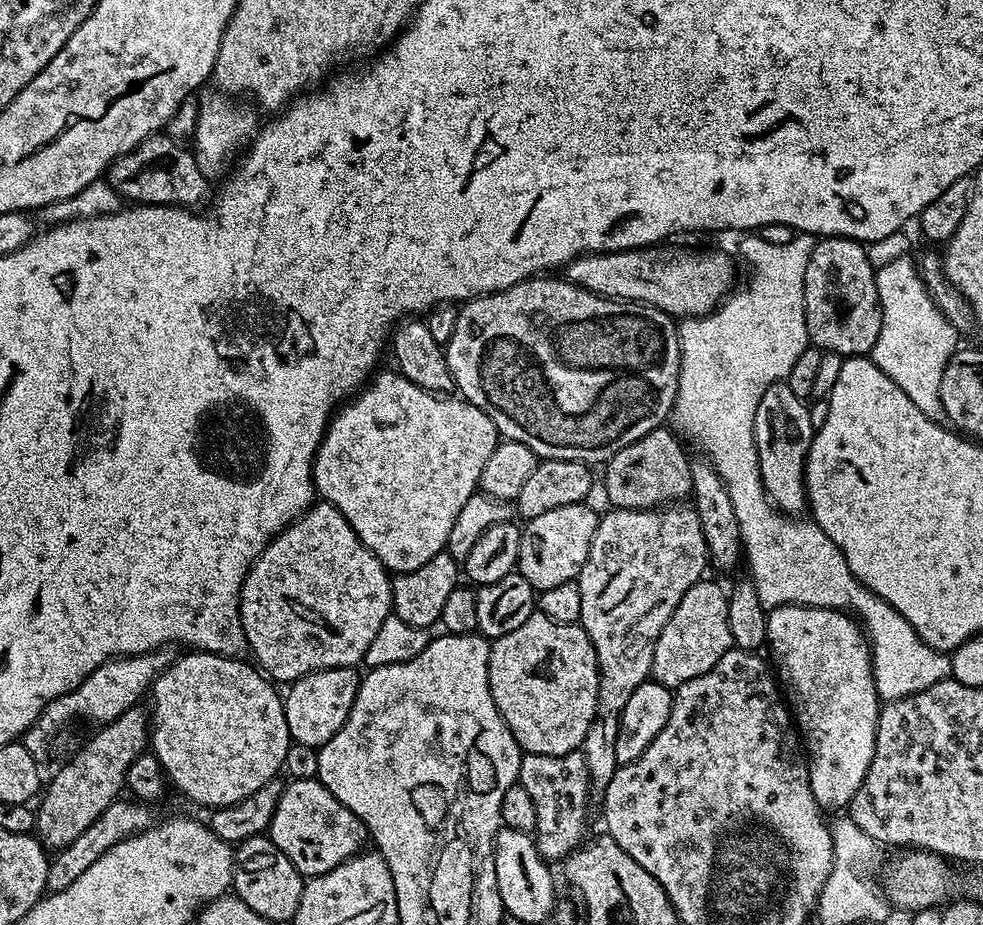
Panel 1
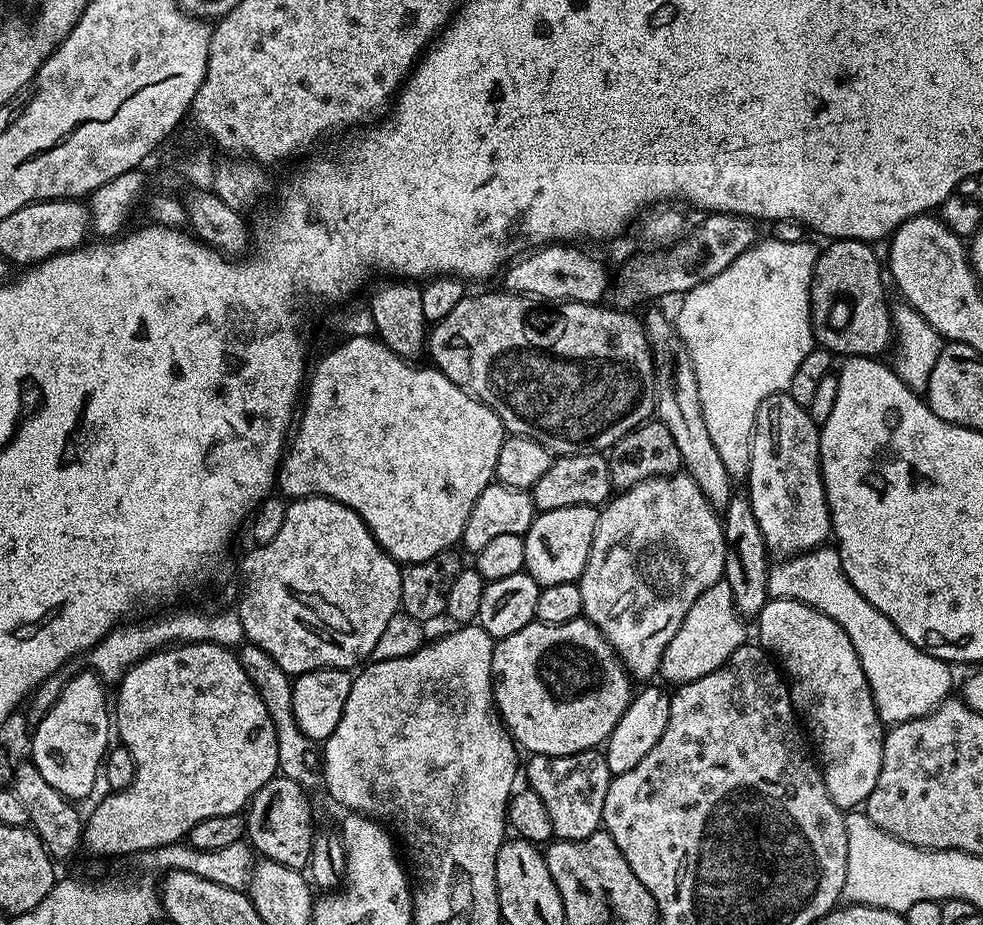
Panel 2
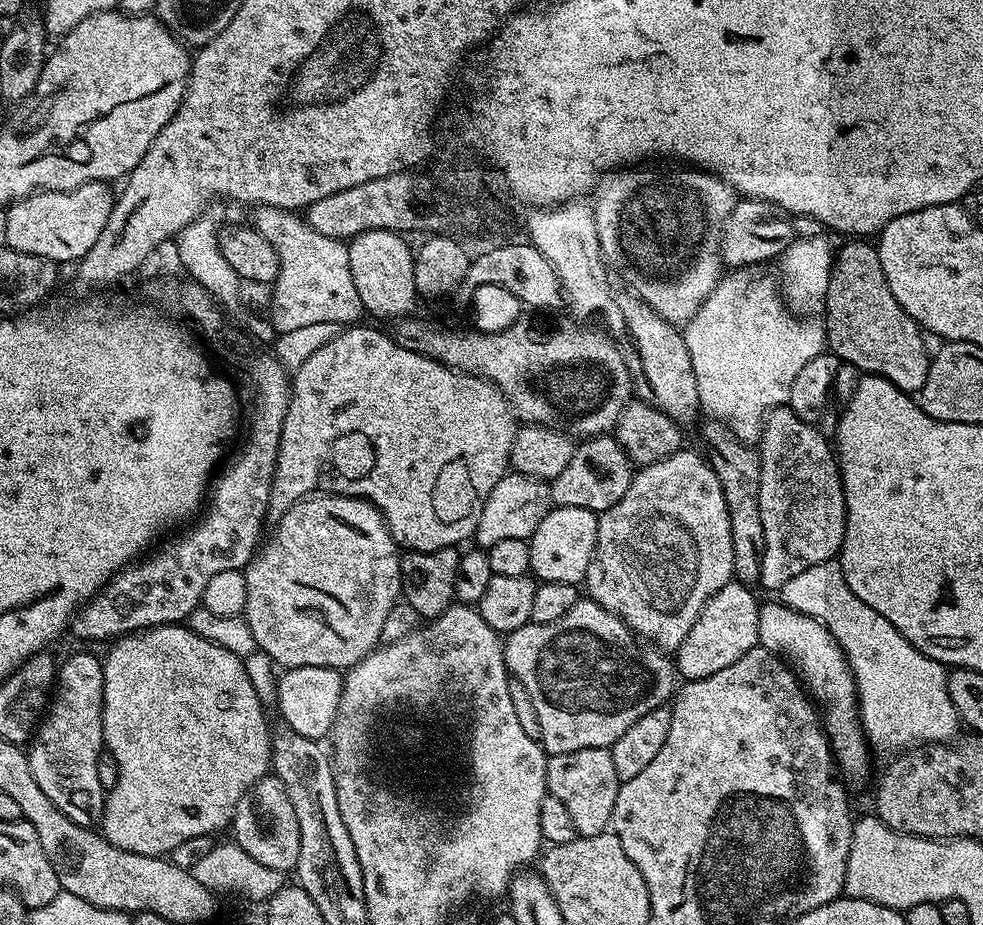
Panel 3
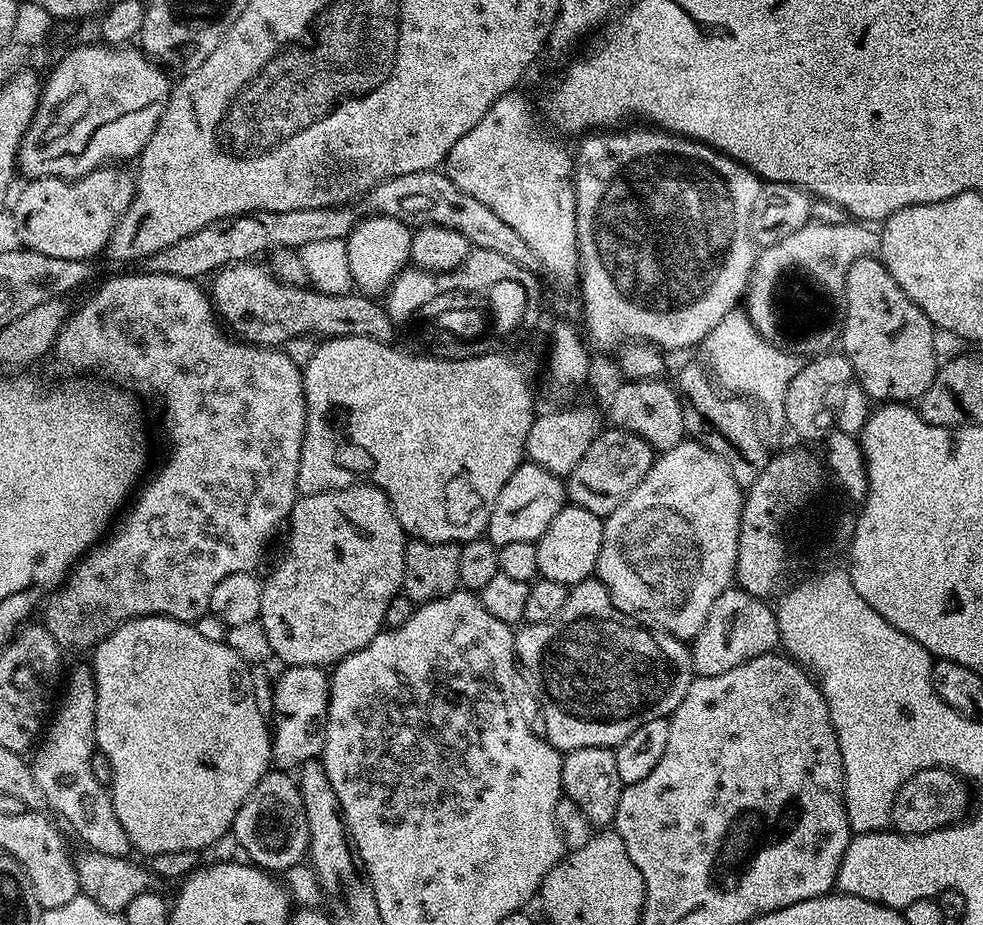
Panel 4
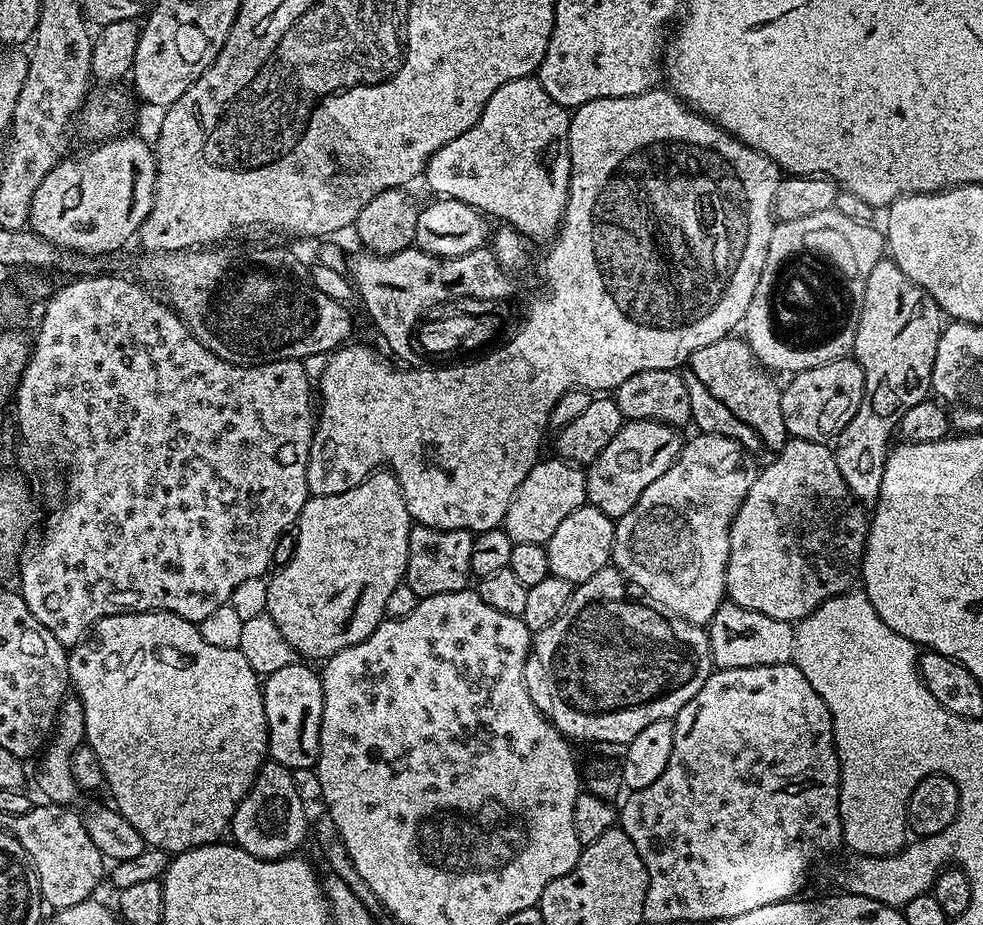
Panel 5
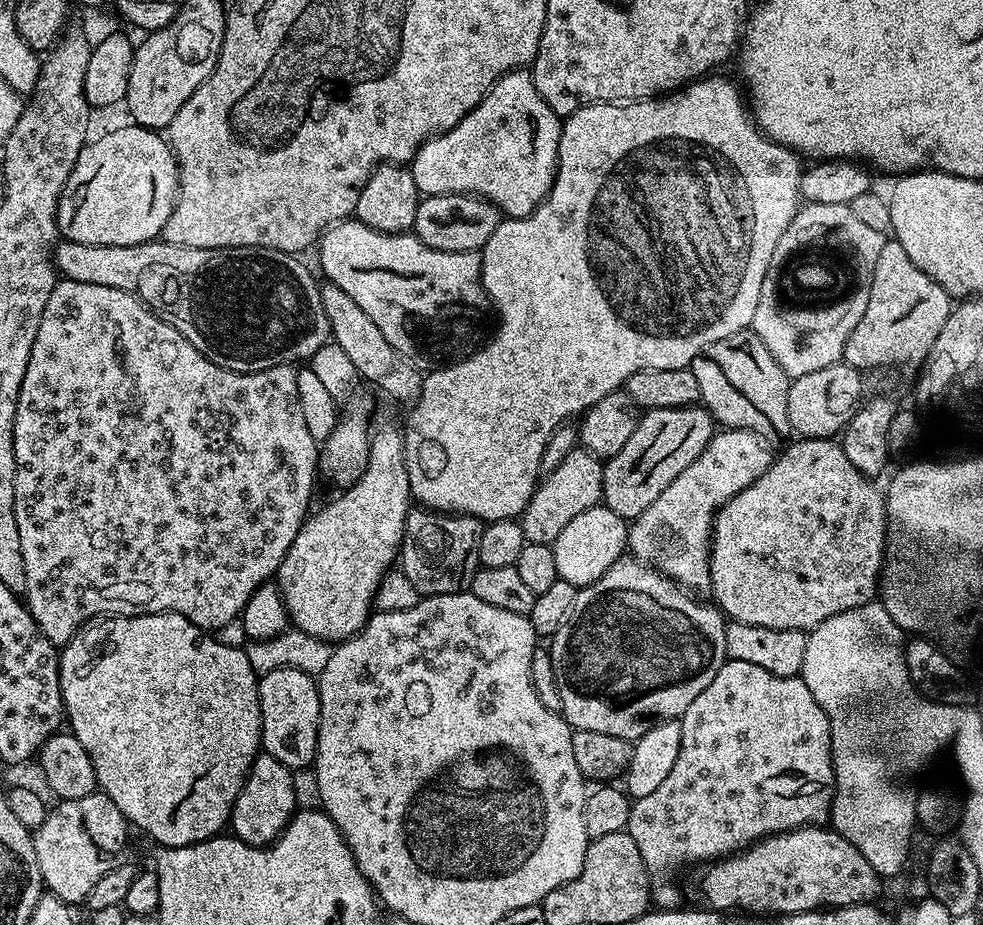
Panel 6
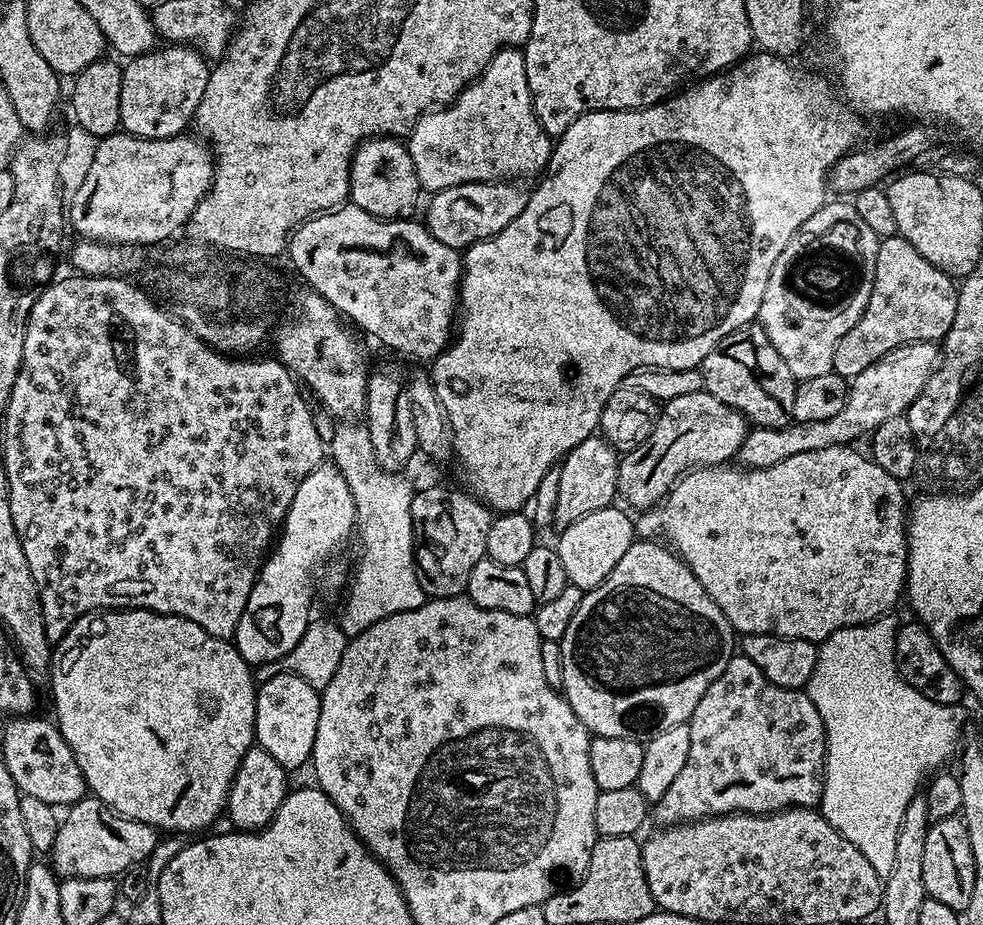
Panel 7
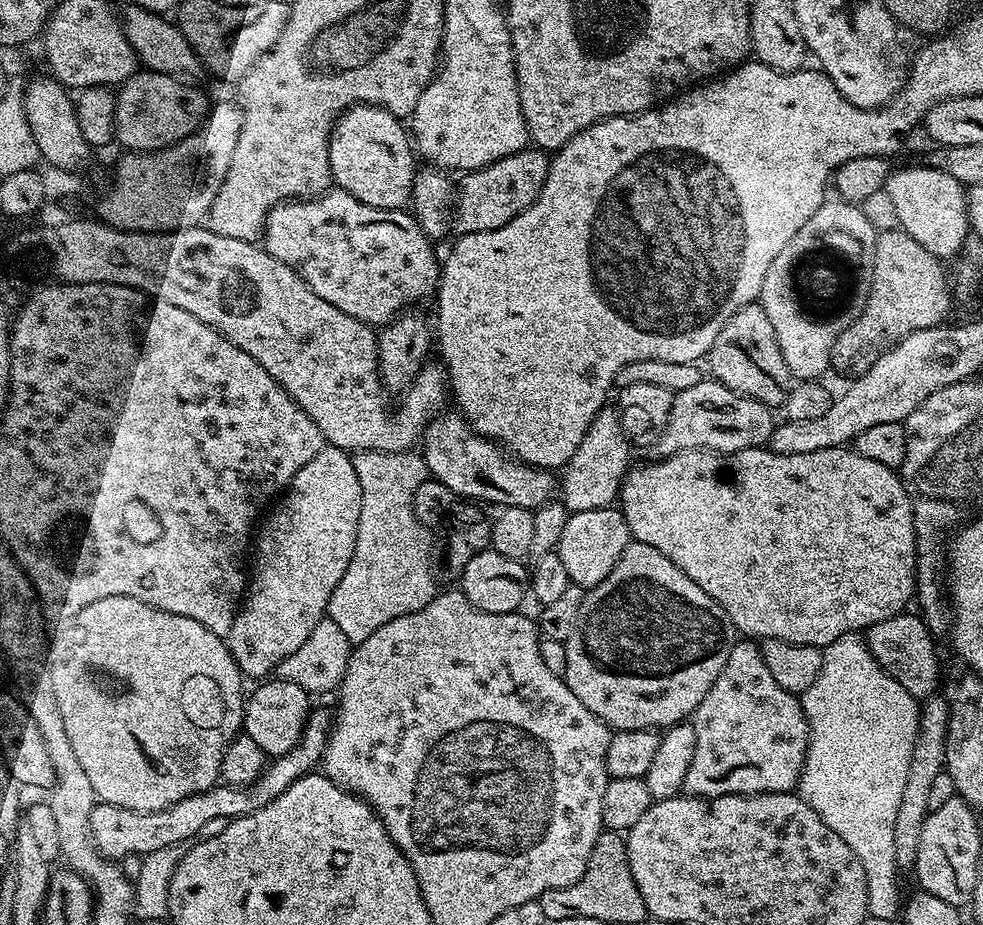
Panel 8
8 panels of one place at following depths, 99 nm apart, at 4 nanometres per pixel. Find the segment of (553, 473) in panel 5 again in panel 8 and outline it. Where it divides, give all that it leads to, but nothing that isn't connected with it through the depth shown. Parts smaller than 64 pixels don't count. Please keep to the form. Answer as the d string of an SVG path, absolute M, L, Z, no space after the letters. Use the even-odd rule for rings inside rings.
M611 406L601 408L596 420L586 430L574 458L564 465L558 480L558 496L569 513L582 510L598 510L617 503L620 486L630 467L628 461L628 440L624 437L626 425L621 413Z

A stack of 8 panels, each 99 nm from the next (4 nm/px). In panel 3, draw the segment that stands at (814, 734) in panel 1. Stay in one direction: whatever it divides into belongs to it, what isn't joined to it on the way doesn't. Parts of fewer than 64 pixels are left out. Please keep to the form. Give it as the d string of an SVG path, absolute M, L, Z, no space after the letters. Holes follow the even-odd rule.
M760 604L758 614L759 647L790 662L797 677L802 681L809 697L822 713L822 723L832 745L832 754L839 771L845 777L860 776L868 768L870 745L860 723L860 705L856 699L856 683L844 651L820 620L787 608L785 604Z

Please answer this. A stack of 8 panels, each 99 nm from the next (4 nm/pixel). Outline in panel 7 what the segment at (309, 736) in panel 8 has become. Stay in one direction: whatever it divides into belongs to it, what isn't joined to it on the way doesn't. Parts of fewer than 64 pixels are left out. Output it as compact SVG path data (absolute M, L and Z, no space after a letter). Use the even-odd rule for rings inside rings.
M83 798L67 809L51 855L56 856L54 868L61 877L119 877L127 868L143 865L158 843L157 829L137 820L120 816L95 798Z

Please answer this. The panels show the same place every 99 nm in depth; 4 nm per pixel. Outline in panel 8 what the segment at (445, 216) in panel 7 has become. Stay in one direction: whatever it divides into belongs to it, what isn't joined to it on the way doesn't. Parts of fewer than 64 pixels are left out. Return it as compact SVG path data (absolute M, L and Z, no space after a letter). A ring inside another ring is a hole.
M535 146L523 148L518 154L510 154L498 162L494 162L485 168L479 168L477 172L469 172L459 177L454 188L454 203L450 208L450 228L453 233L465 236L466 234L478 234L498 230L498 226L506 226L522 210L526 210L538 198L542 186L548 177L550 156L547 151Z

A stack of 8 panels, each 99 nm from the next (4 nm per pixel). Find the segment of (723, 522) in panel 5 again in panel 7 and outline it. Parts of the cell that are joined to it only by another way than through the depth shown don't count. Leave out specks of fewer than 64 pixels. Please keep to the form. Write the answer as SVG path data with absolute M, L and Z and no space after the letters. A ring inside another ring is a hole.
M919 340L913 344L903 344L890 354L878 358L862 374L851 377L848 397L842 410L834 418L822 418L822 422L793 422L781 428L753 427L742 442L738 460L745 468L765 468L774 462L786 462L794 454L806 450L826 450L826 446L851 445L859 436L867 437L878 426L892 422L895 416L903 417L908 408L922 394L933 368L938 363L938 348L935 343Z

